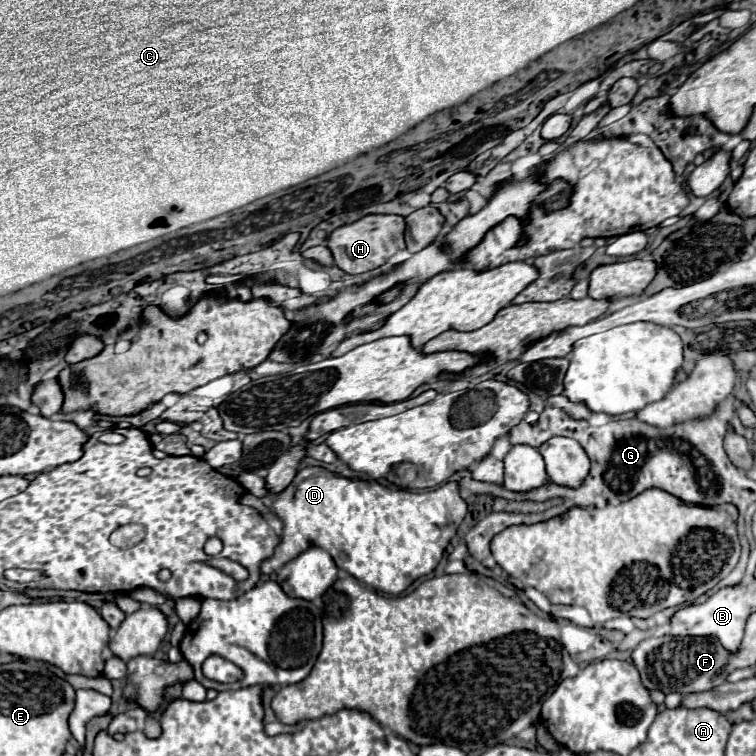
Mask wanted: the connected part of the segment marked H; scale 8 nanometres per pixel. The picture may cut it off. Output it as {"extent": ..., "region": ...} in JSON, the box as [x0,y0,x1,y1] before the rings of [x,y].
{"extent":[328,215,406,275],"region":[[[366,215],[356,223],[338,227],[328,237],[328,247],[334,255],[336,267],[340,267],[344,273],[350,273],[350,275],[366,273],[366,271],[378,269],[394,253],[398,253],[406,247],[404,229],[406,229],[406,221],[400,215]]]}

